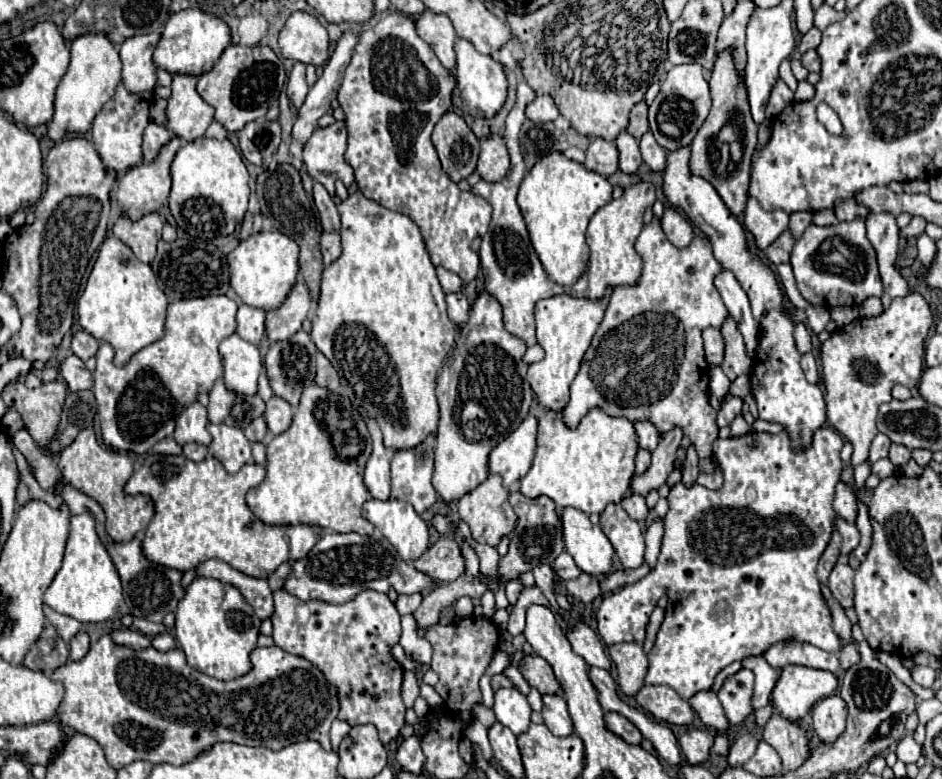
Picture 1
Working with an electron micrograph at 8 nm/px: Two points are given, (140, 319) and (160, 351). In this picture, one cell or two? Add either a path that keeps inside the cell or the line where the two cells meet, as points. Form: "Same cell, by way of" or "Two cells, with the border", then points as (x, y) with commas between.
Two cells, with the border (102, 343), (110, 344), (114, 348), (115, 364), (118, 367), (125, 367), (138, 351), (159, 341), (164, 336), (166, 311), (169, 302)

